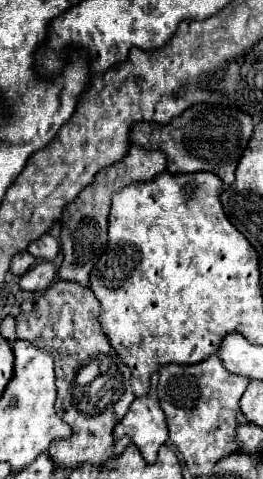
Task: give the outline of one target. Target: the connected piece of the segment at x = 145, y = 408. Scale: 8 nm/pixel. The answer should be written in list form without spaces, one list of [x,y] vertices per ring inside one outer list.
[[[154,393],[136,397],[122,421],[116,423],[114,439],[122,439],[124,435],[130,435],[146,463],[156,461],[158,449],[168,441],[168,435],[166,419],[162,419],[162,409]]]

